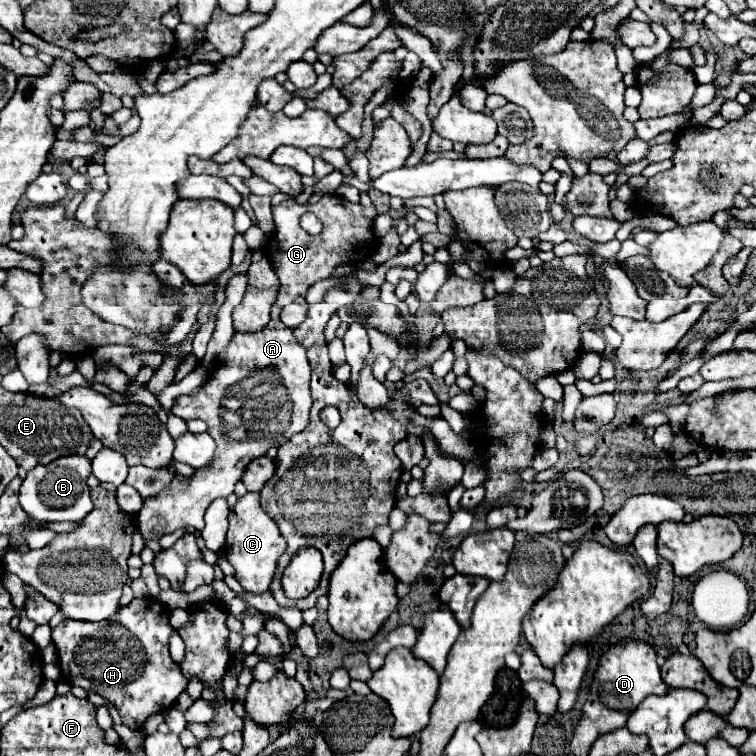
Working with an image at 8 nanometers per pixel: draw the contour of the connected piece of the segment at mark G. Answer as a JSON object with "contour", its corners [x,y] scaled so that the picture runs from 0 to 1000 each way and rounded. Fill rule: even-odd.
{"contour":[[[427,258],[425,266],[417,271],[409,271],[409,269],[396,271],[390,263],[380,263],[361,274],[361,290],[364,290],[364,308],[358,311],[351,337],[372,369],[372,382],[366,390],[366,401],[372,406],[388,401],[396,390],[403,393],[406,382],[425,369],[435,369],[438,358],[446,351],[485,340],[493,332],[499,319],[493,306],[493,292],[480,287],[478,271],[462,269],[451,258],[446,261]],[[406,279],[414,279],[425,290],[427,295],[425,311],[409,311],[398,303],[396,287]]]}

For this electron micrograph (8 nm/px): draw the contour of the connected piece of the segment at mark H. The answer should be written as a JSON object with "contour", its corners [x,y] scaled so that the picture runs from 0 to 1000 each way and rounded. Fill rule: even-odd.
{"contour":[[[200,790],[176,792],[168,803],[160,803],[147,816],[147,821],[155,827],[163,827],[171,835],[171,843],[165,845],[118,845],[118,840],[123,843],[126,837],[131,843],[131,824],[115,824],[115,821],[86,819],[81,827],[75,827],[70,832],[70,853],[75,856],[75,880],[81,882],[83,898],[89,903],[110,909],[112,914],[123,914],[144,925],[147,930],[152,930],[163,959],[168,959],[173,967],[184,967],[197,946],[210,943],[210,940],[218,943],[234,927],[234,922],[247,911],[250,901],[239,896],[237,880],[224,866],[224,840],[229,829],[224,827],[224,808],[213,798],[208,798]]]}

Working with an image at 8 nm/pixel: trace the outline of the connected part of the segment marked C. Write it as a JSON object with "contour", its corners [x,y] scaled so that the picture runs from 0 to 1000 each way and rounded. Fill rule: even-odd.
{"contour":[[[324,652],[313,668],[306,673],[303,681],[303,702],[298,716],[298,734],[311,750],[311,766],[321,774],[329,784],[348,784],[358,774],[358,763],[364,758],[364,747],[369,734],[374,734],[380,726],[380,716],[372,708],[366,692],[345,673],[343,668],[343,652]]]}

